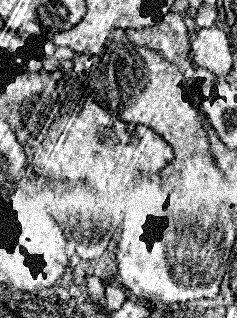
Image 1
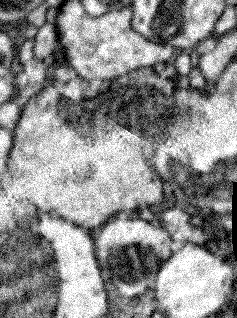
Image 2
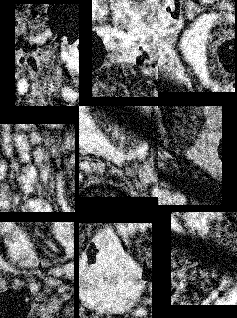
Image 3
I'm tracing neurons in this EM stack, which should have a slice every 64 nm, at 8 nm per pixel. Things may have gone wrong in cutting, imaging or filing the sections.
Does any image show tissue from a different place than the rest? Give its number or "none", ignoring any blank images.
none

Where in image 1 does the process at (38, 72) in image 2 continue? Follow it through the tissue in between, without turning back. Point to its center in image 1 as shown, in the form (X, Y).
(206, 18)

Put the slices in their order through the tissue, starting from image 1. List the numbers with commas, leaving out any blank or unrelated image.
1, 2, 3

